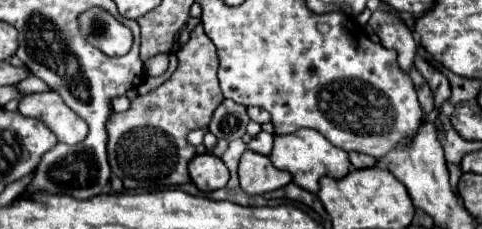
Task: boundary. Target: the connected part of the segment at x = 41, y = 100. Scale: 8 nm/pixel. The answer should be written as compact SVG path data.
M55 92L27 94L19 100L19 112L27 118L37 118L55 132L57 140L75 146L87 138L87 124L79 118Z

